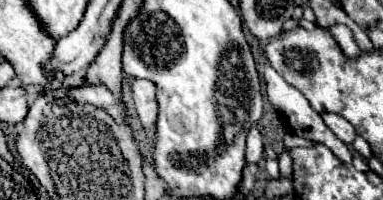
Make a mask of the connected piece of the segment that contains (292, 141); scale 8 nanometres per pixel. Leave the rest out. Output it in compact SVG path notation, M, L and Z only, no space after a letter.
M293 133L285 135L285 147L287 149L293 149L293 147L313 147L313 145L317 145L317 143L311 141L311 139L305 139L305 137L299 137L299 135L293 135Z

